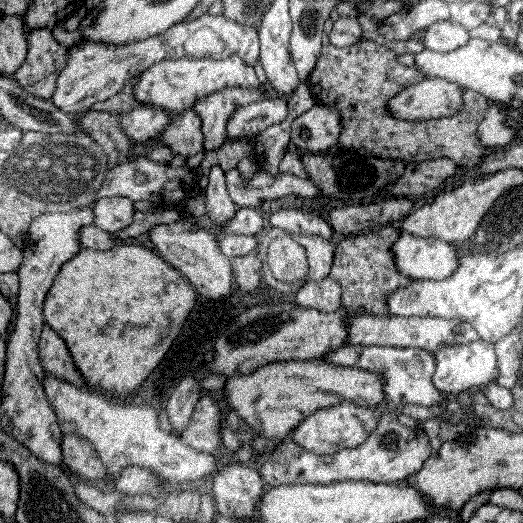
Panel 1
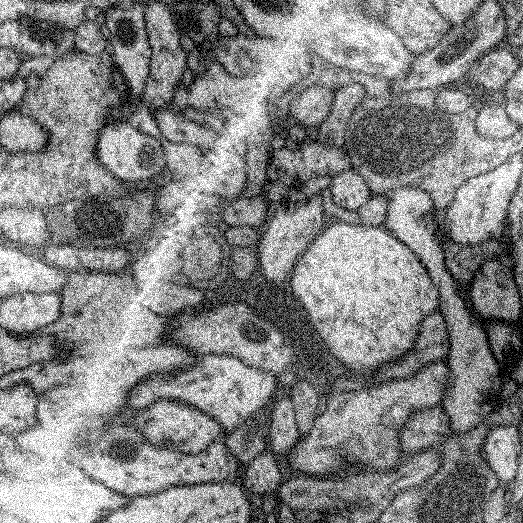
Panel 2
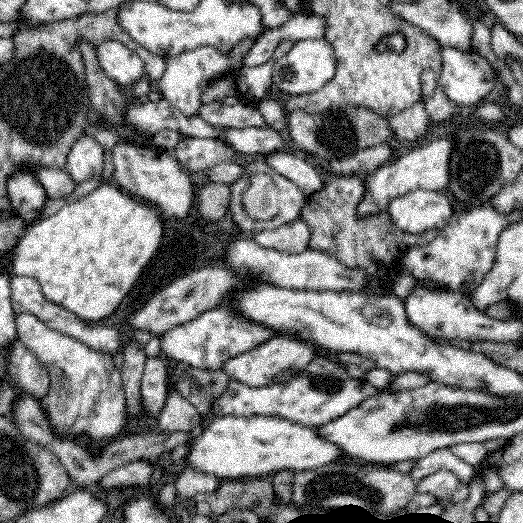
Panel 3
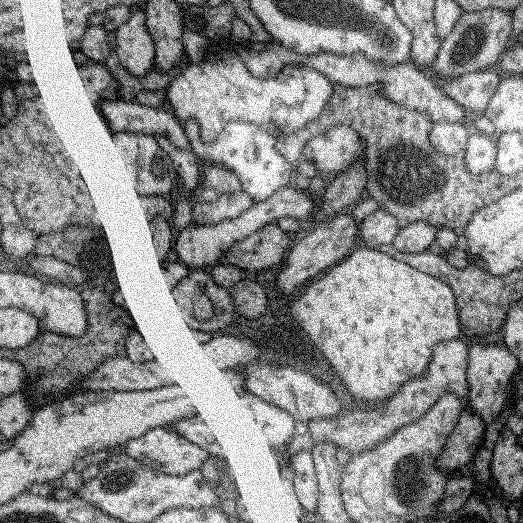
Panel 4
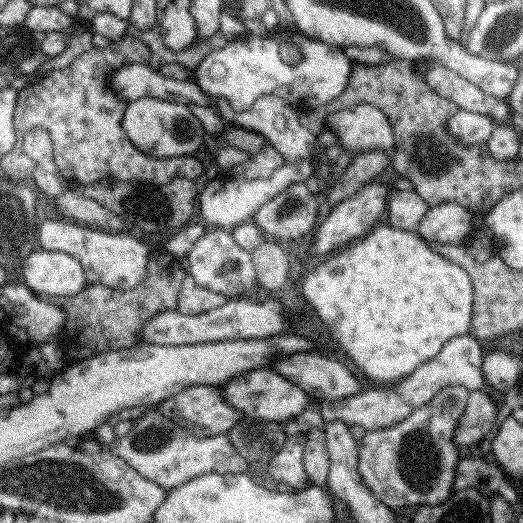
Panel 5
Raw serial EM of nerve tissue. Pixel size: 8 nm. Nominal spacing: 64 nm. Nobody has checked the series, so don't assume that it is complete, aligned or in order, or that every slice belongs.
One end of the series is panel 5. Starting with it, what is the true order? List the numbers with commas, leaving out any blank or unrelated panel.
5, 4, 3, 2, 1

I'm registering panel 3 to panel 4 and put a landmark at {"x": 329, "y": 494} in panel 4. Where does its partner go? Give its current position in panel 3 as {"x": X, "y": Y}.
{"x": 129, "y": 404}

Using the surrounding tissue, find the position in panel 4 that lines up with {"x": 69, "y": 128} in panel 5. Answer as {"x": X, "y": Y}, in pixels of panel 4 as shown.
{"x": 32, "y": 184}

